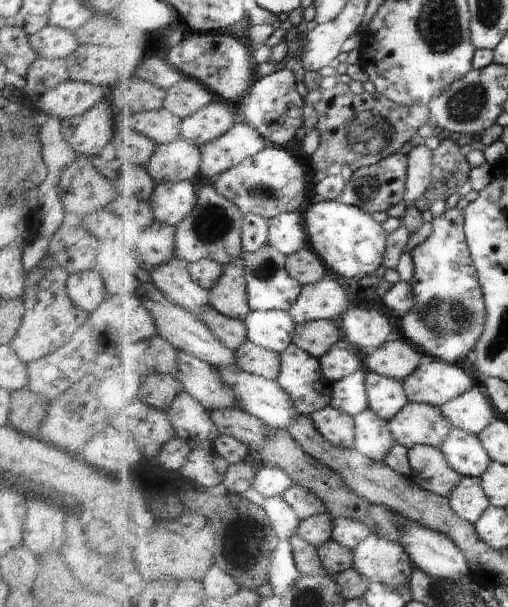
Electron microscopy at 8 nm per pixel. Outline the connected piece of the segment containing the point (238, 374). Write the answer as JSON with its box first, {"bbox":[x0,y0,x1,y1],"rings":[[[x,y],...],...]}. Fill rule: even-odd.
{"bbox":[218,364,299,428],"rings":[[[239,364],[218,370],[221,379],[236,391],[238,406],[261,418],[270,427],[281,426],[282,428],[288,428],[299,415],[297,408],[293,406],[292,397],[281,386],[281,382],[278,379],[267,379],[266,377],[249,373]]]}

